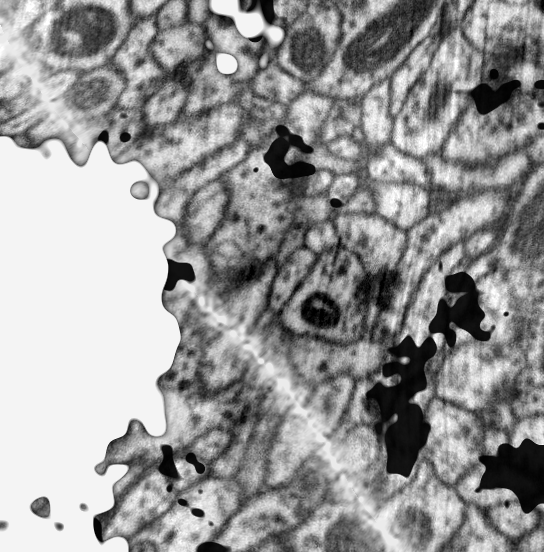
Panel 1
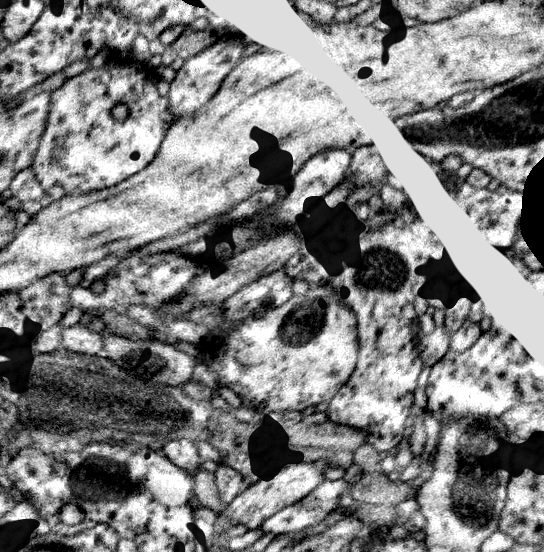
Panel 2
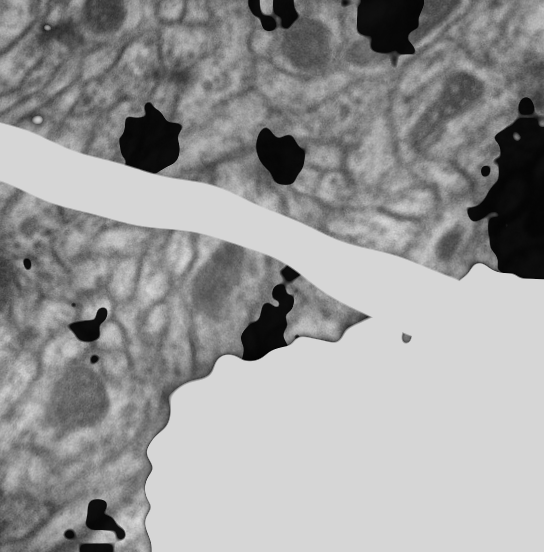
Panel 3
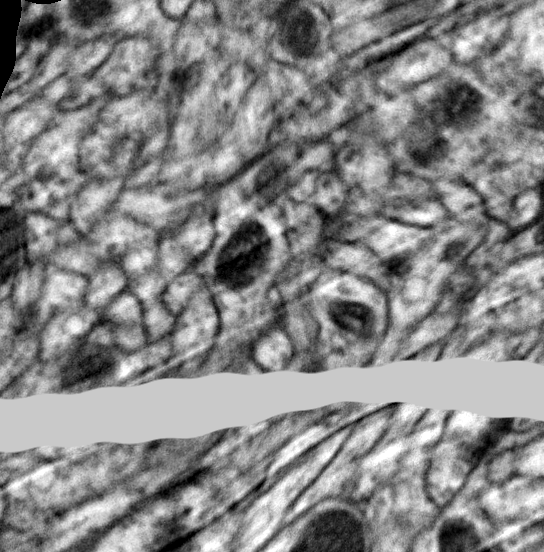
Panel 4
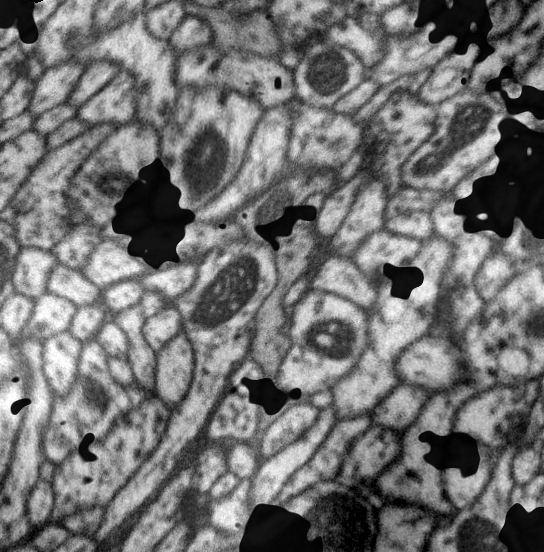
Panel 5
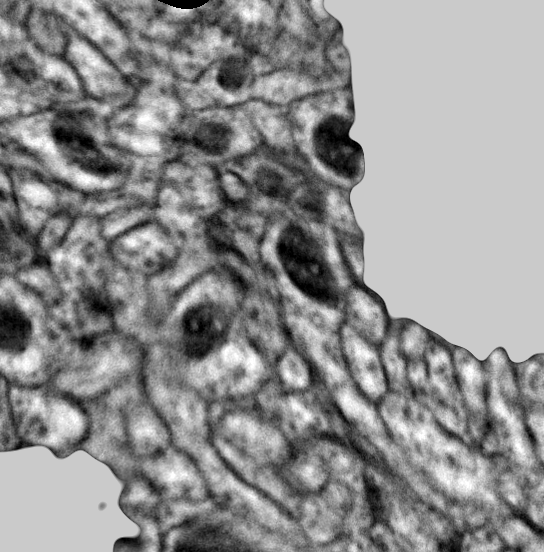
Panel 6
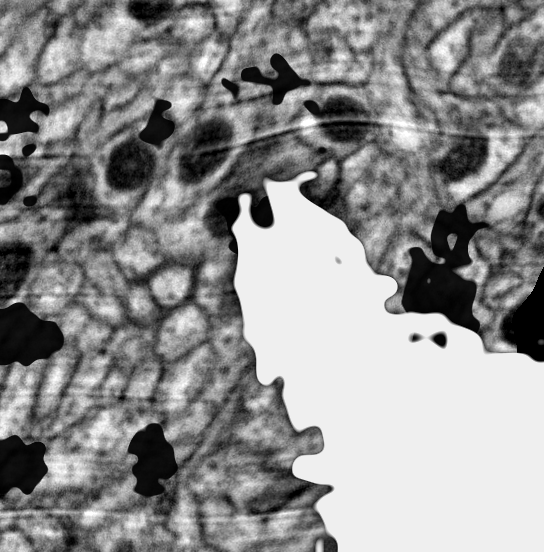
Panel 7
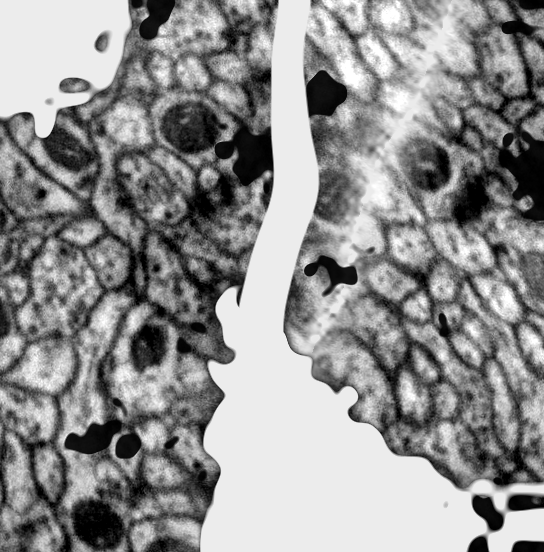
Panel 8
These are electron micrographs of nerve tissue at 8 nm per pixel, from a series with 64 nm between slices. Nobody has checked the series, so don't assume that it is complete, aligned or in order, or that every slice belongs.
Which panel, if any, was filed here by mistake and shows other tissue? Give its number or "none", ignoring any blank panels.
2

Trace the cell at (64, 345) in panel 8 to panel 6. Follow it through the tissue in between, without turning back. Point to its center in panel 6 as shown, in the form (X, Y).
(85, 375)

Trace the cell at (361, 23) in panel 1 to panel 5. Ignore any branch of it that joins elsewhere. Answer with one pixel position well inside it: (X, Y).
(404, 57)

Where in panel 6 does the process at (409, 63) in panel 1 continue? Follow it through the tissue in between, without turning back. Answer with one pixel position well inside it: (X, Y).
(96, 71)

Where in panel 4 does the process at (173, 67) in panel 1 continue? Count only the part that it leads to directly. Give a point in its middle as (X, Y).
(194, 44)

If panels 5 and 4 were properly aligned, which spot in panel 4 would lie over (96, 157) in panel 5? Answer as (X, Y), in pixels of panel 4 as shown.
(111, 119)

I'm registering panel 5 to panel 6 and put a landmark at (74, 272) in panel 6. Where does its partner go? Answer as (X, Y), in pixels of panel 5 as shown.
(468, 270)

